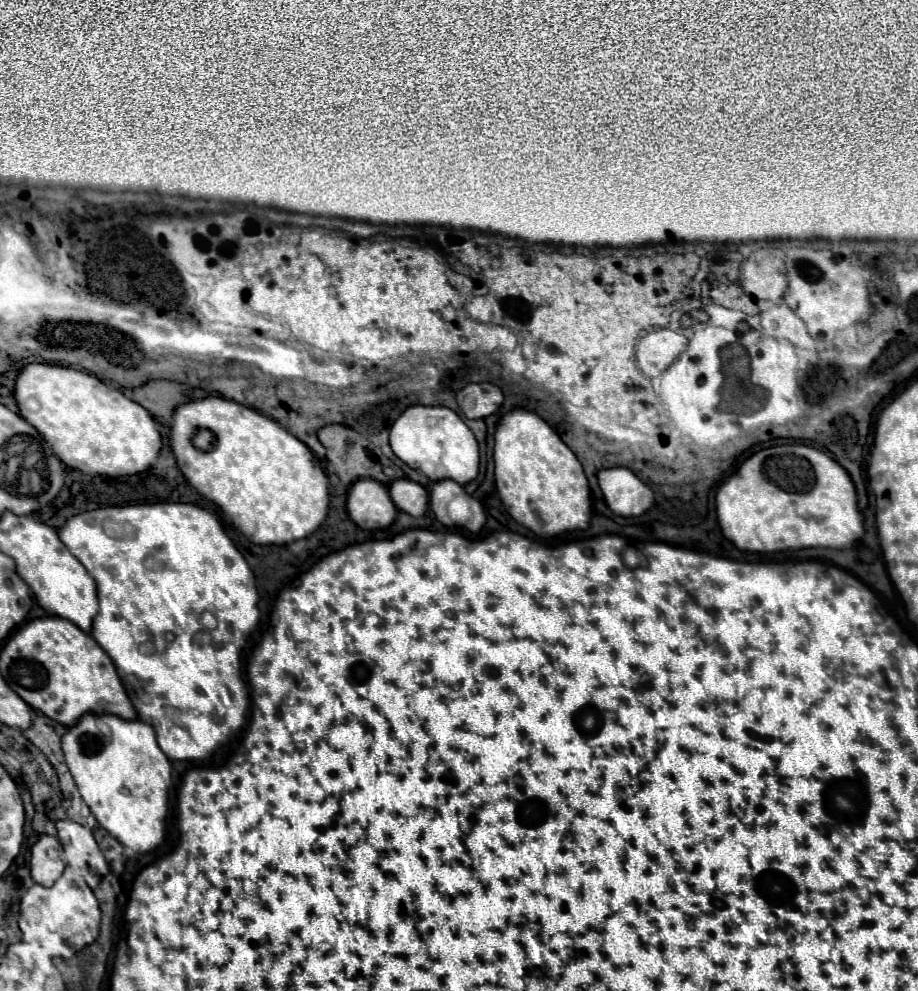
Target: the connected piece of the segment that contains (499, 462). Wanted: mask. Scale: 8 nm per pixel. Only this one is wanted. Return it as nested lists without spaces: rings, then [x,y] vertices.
[[[512,409],[498,421],[494,479],[500,501],[512,519],[540,537],[586,529],[590,523],[590,485],[582,465],[560,435],[534,411]]]

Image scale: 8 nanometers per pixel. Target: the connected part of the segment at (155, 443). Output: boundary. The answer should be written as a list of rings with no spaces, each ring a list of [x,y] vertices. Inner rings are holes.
[[[30,363],[14,387],[20,415],[40,431],[54,455],[68,467],[88,475],[124,477],[148,469],[160,453],[160,433],[152,415],[86,371],[72,367]]]

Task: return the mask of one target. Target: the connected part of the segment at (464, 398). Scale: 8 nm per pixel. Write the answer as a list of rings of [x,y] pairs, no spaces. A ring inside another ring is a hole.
[[[470,383],[456,393],[458,407],[468,419],[482,419],[496,413],[502,399],[502,391],[492,383]]]

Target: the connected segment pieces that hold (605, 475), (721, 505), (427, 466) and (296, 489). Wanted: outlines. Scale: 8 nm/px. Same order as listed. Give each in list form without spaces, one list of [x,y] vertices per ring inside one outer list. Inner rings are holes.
[[[610,467],[598,473],[598,483],[608,507],[622,517],[638,517],[654,503],[654,493],[630,469]]]
[[[802,443],[776,445],[754,453],[716,493],[718,523],[724,537],[732,541],[740,551],[756,551],[756,553],[806,549],[806,547],[830,547],[830,549],[852,547],[854,541],[858,541],[864,535],[863,516],[856,501],[858,501],[856,489],[846,469],[826,453]],[[796,517],[800,519],[804,517],[802,523],[798,523]]]
[[[408,407],[390,429],[390,447],[398,459],[432,481],[452,479],[466,485],[478,475],[478,443],[466,423],[448,407]]]
[[[204,397],[176,407],[170,447],[190,485],[214,501],[232,525],[258,545],[286,545],[314,533],[328,513],[328,479],[314,453],[278,421],[224,397]]]

